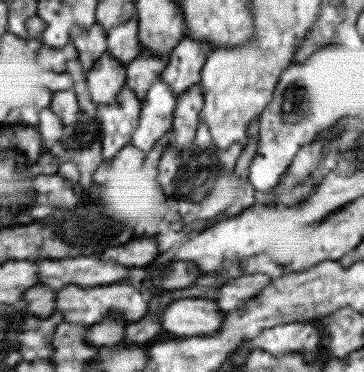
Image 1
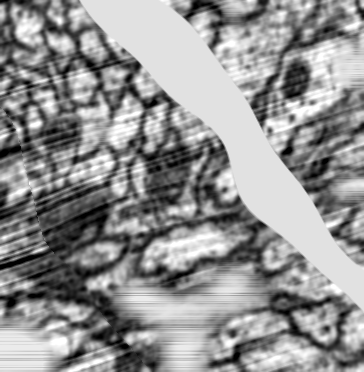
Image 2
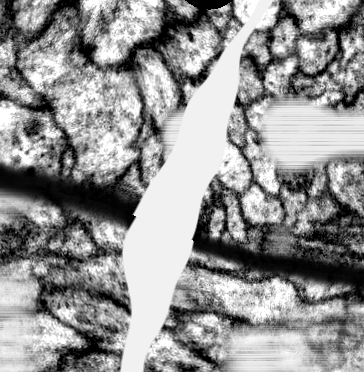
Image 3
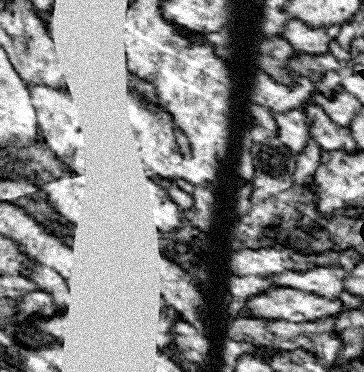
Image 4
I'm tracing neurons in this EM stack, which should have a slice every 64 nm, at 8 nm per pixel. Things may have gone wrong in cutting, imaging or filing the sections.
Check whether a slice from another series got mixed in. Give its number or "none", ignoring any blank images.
none

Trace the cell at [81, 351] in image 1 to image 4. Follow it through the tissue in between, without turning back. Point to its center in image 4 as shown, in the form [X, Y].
[295, 364]

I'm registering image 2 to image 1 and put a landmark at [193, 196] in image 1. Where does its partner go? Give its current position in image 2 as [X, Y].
[166, 194]

